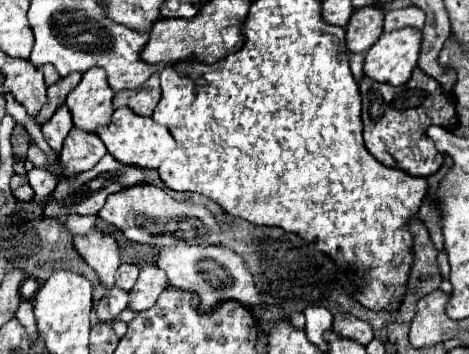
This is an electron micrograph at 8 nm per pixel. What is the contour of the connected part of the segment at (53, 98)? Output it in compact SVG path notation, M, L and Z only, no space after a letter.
M72 72L72 74L64 76L64 78L60 78L56 84L52 84L52 86L48 88L48 102L46 102L46 106L42 108L42 114L36 118L38 124L44 124L44 122L56 112L56 108L64 104L68 92L80 82L80 78L82 78L80 72Z

